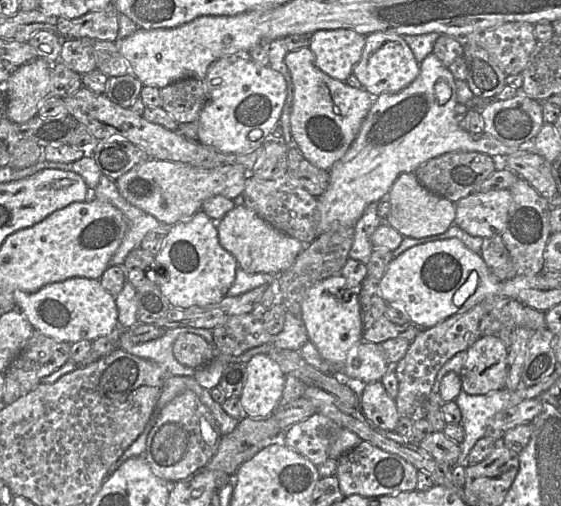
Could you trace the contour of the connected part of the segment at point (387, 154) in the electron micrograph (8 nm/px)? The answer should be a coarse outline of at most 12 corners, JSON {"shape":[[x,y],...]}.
{"shape":[[432,52],[381,94],[318,197],[317,236],[355,226],[403,173],[507,146],[455,122],[456,79]]}

